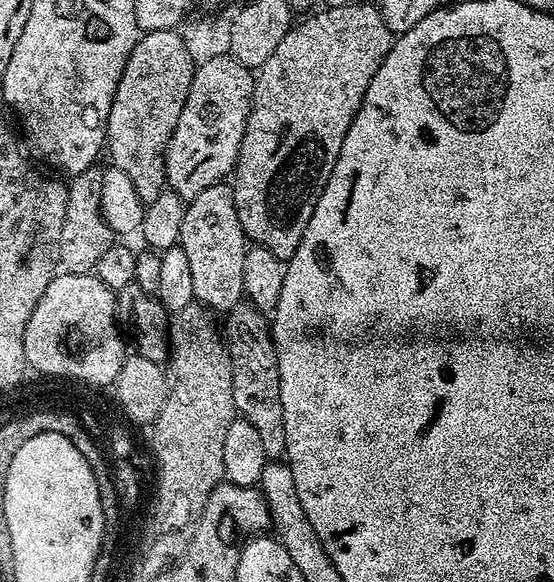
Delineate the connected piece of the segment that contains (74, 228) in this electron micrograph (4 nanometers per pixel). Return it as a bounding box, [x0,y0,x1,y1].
[58,169,118,275]

